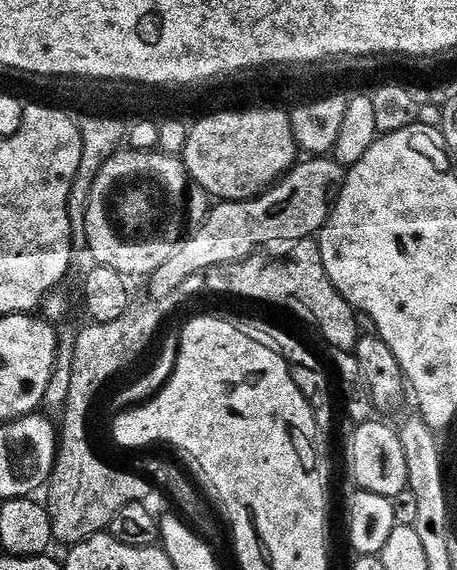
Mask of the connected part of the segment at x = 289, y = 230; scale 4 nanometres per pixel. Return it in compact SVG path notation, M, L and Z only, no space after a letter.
M306 159L295 164L286 176L273 185L264 193L259 193L257 197L250 198L249 201L222 201L205 214L202 226L179 244L175 254L168 263L161 266L150 276L154 291L153 298L158 301L168 298L170 295L179 296L181 286L184 281L205 274L218 265L231 265L237 261L242 261L245 257L250 257L257 249L263 249L268 243L276 243L280 239L304 239L314 237L330 218L330 207L338 190L342 188L344 180L343 166L333 159Z

